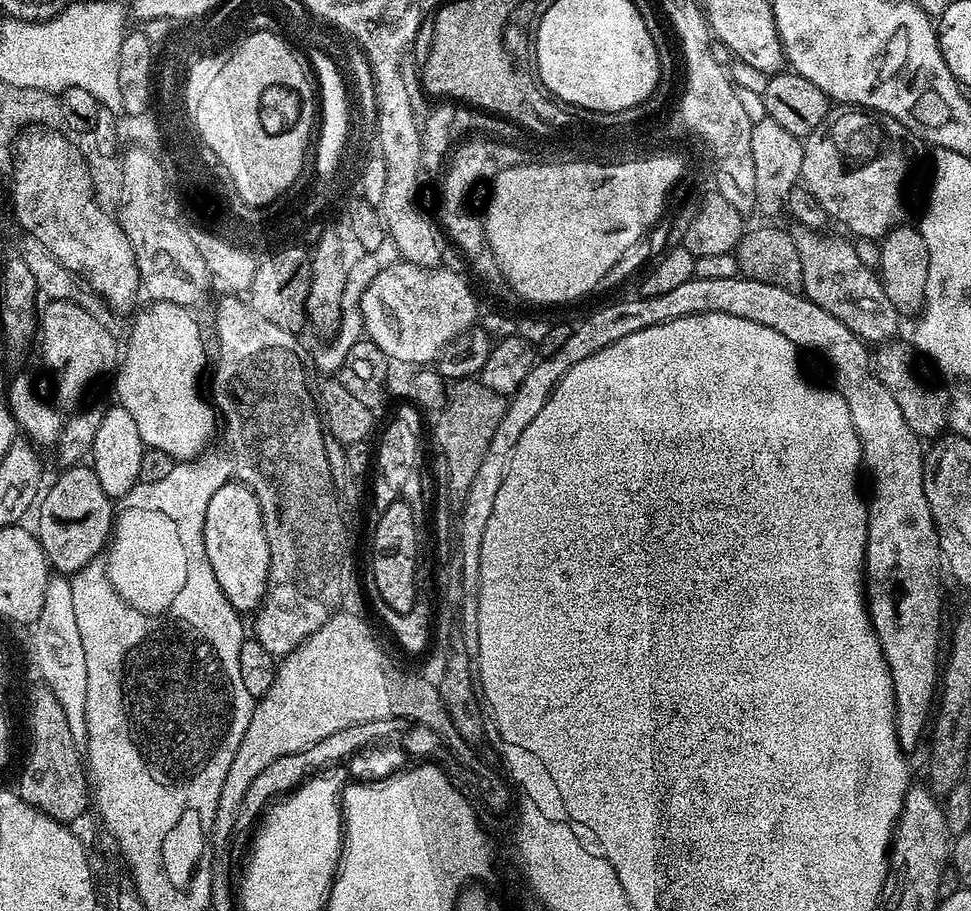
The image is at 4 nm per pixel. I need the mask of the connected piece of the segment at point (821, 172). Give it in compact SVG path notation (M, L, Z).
M845 107L803 137L802 184L813 192L827 215L833 221L841 220L853 237L883 237L889 228L905 223L904 187L912 172L911 142L902 122L880 112Z

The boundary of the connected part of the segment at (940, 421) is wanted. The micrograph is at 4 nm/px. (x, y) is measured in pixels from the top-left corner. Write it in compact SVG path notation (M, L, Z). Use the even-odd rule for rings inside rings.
M897 338L875 349L874 371L892 395L892 400L898 402L898 410L902 410L902 418L906 418L906 426L910 426L910 430L914 430L921 441L932 442L945 435L948 406L942 392L928 385L921 353L911 343L903 344L902 340Z

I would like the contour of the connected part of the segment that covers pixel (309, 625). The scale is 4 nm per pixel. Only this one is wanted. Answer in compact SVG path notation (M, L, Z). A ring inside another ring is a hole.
M224 294L224 297L216 304L216 340L220 343L220 349L214 352L214 364L216 360L216 373L212 376L212 396L215 407L222 413L222 428L228 431L228 440L232 443L230 455L234 465L235 475L239 483L247 487L258 498L258 506L262 510L262 522L266 530L266 542L270 546L270 570L268 571L268 590L264 594L264 600L254 613L256 619L256 632L254 639L262 642L266 650L273 658L283 658L290 655L297 644L314 630L318 630L327 620L337 615L340 603L344 600L344 595L348 592L348 587L352 584L352 564L348 561L348 511L356 504L356 492L352 489L352 480L348 477L348 464L344 461L345 449L340 441L335 440L324 425L317 423L316 415L311 411L312 403L310 402L309 391L307 389L310 383L308 377L308 368L310 370L310 356L304 353L304 348L299 344L297 333L282 330L282 326L274 326L274 322L262 318L258 310L249 304L247 299L241 298L236 294Z

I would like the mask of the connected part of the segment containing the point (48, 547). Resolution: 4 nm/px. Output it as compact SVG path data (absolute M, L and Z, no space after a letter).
M92 467L65 468L59 474L39 501L40 521L34 524L34 531L49 565L57 573L75 574L104 551L114 527L114 502L102 490Z

